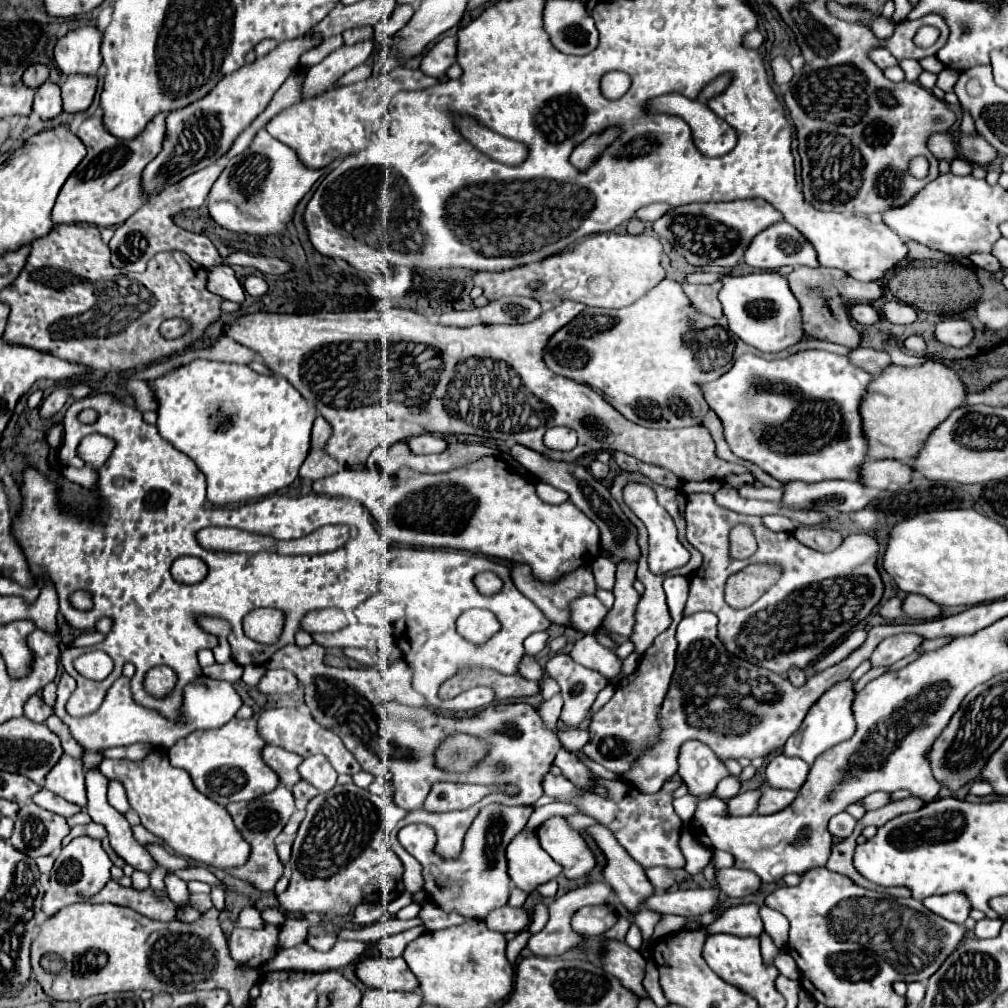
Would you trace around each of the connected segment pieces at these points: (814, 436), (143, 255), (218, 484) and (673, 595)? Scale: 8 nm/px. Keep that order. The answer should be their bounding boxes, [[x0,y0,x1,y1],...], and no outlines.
[[702,351,874,483],[110,165,222,271],[150,359,316,505],[582,575,690,775]]

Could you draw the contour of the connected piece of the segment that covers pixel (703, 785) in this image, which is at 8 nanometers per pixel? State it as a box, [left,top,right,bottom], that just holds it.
[678,741,730,797]

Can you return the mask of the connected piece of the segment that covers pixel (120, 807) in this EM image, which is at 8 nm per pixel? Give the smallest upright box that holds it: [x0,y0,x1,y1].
[108,781,130,813]

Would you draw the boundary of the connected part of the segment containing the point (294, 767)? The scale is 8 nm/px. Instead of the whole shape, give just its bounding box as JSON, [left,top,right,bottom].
[262,745,302,787]

